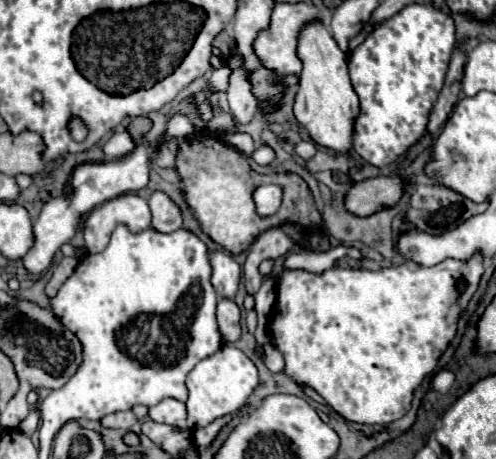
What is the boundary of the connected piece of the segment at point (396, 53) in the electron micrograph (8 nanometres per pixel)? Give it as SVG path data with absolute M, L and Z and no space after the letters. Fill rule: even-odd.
M411 3L393 17L389 17L387 21L373 25L365 41L349 53L349 77L361 101L361 115L357 117L353 131L355 153L359 153L365 161L369 161L375 167L385 167L403 153L407 153L407 149L413 147L425 135L427 117L431 115L437 95L441 93L453 47L455 47L455 23L451 15L443 13L431 3L427 5Z

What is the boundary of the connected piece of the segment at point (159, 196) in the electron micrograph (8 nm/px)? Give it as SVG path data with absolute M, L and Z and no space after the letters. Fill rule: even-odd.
M155 191L149 197L149 207L153 213L153 223L151 223L153 229L157 229L161 233L171 233L181 227L181 223L183 223L181 209L171 201L171 197L167 193Z

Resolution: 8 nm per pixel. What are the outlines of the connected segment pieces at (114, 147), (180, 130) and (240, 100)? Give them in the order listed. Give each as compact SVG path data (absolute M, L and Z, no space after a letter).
M119 131L119 133L113 133L113 137L103 145L103 151L107 153L109 159L117 159L117 157L123 157L127 153L131 153L135 149L135 143L129 135L129 131Z
M173 115L163 131L163 141L169 141L169 139L189 139L195 135L195 125L189 121L187 115Z
M231 57L229 63L231 63L231 69L233 69L229 89L227 89L227 101L229 101L231 115L237 123L249 123L255 115L257 99L251 93L251 85L247 81L247 71L241 67L241 59Z

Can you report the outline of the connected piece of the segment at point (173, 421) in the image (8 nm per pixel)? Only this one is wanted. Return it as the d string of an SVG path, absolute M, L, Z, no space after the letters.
M163 399L159 405L149 407L149 417L157 423L167 423L167 425L185 425L185 403L175 401L175 399Z

